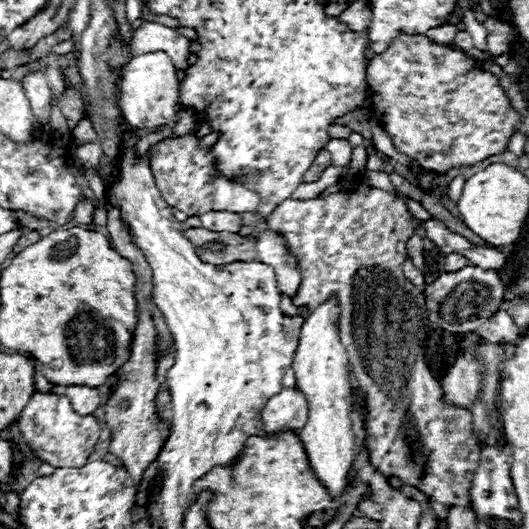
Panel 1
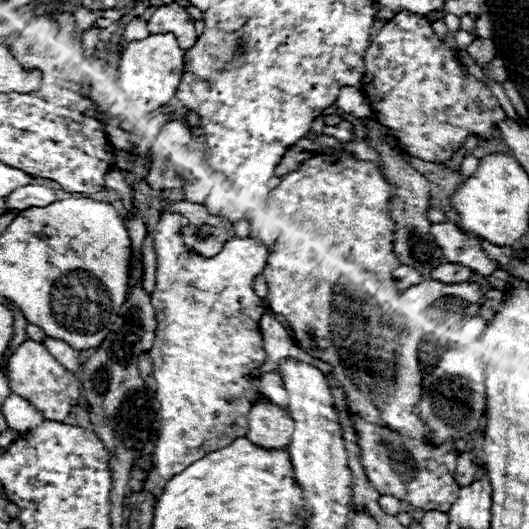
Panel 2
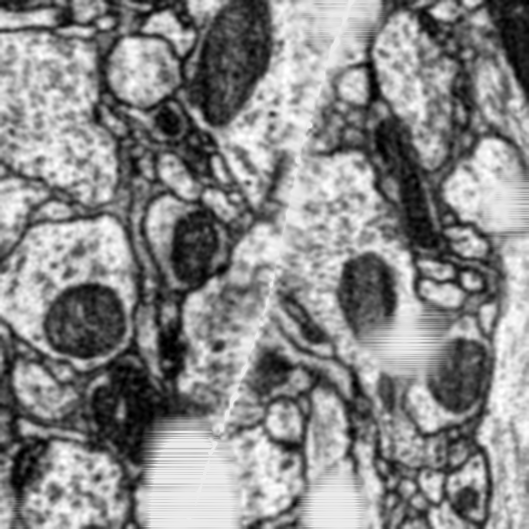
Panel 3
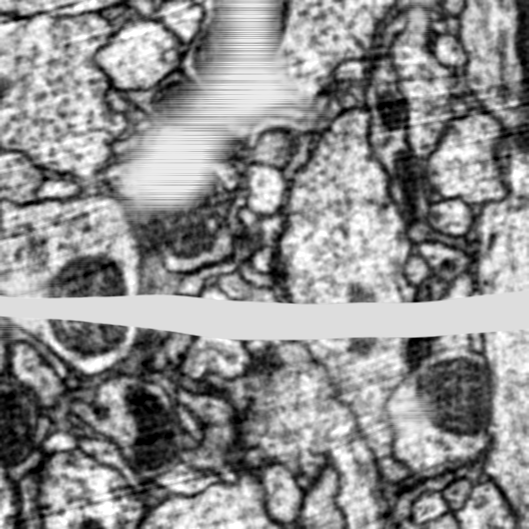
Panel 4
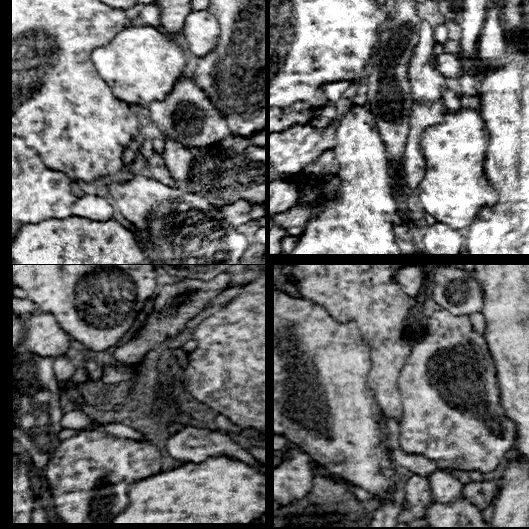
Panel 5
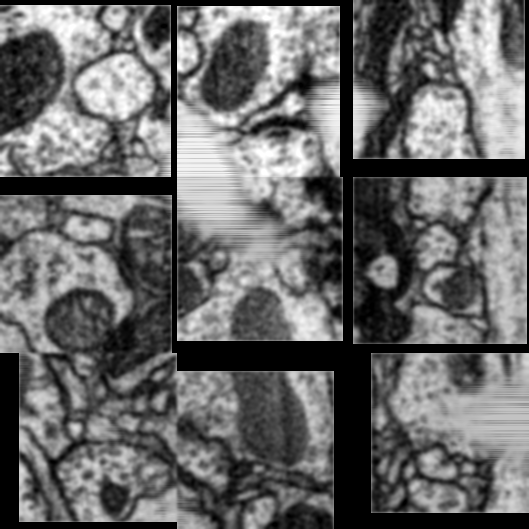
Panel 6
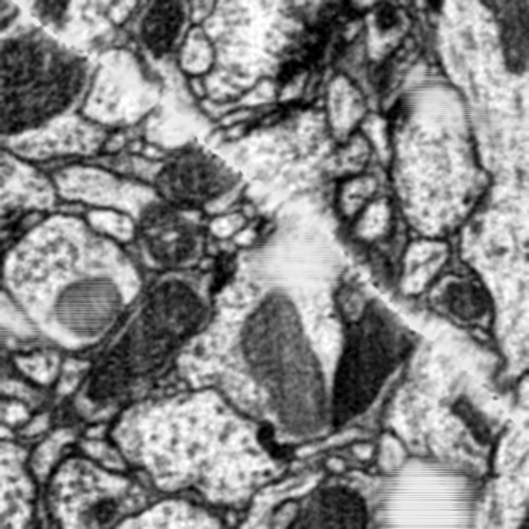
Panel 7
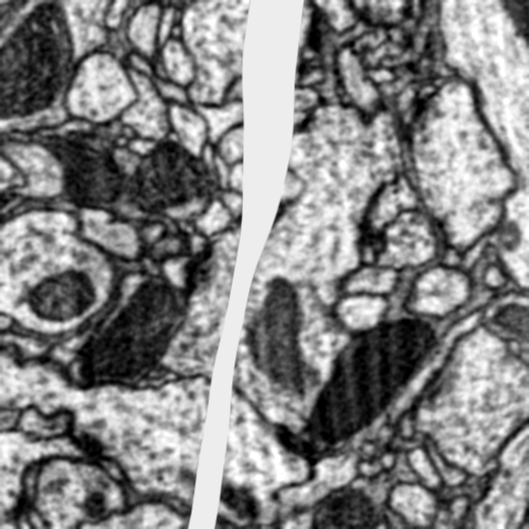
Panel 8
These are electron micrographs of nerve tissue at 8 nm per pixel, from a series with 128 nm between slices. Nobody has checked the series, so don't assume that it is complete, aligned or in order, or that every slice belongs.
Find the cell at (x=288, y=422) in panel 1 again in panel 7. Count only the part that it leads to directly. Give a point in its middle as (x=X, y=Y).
(x=283, y=521)

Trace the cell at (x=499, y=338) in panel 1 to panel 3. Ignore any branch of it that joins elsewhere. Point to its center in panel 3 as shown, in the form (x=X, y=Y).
(x=487, y=312)

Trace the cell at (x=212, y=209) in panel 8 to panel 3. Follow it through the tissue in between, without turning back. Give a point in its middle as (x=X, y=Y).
(x=218, y=202)

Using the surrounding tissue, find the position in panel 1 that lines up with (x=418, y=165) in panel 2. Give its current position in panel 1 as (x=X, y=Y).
(x=417, y=173)

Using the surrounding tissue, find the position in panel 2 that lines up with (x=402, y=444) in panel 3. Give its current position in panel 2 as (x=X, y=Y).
(x=399, y=478)

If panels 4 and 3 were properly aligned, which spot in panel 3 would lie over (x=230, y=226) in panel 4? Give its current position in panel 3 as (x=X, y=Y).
(x=226, y=260)

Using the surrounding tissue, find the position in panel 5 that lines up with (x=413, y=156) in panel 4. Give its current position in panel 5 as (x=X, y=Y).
(x=415, y=174)

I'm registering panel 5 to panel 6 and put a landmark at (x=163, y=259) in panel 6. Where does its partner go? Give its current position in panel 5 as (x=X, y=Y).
(x=180, y=246)

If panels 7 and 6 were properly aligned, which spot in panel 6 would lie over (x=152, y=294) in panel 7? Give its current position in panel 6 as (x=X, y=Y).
(x=142, y=309)

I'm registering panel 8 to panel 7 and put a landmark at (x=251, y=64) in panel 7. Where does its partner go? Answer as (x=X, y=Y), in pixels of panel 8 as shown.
(x=227, y=62)

